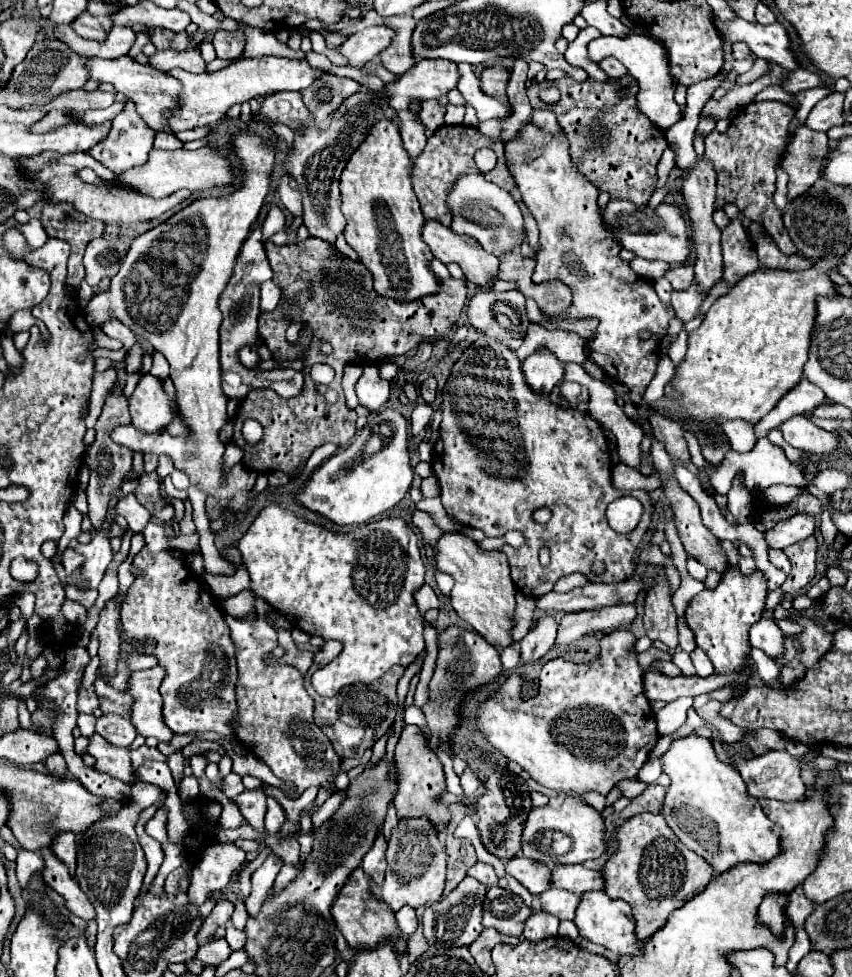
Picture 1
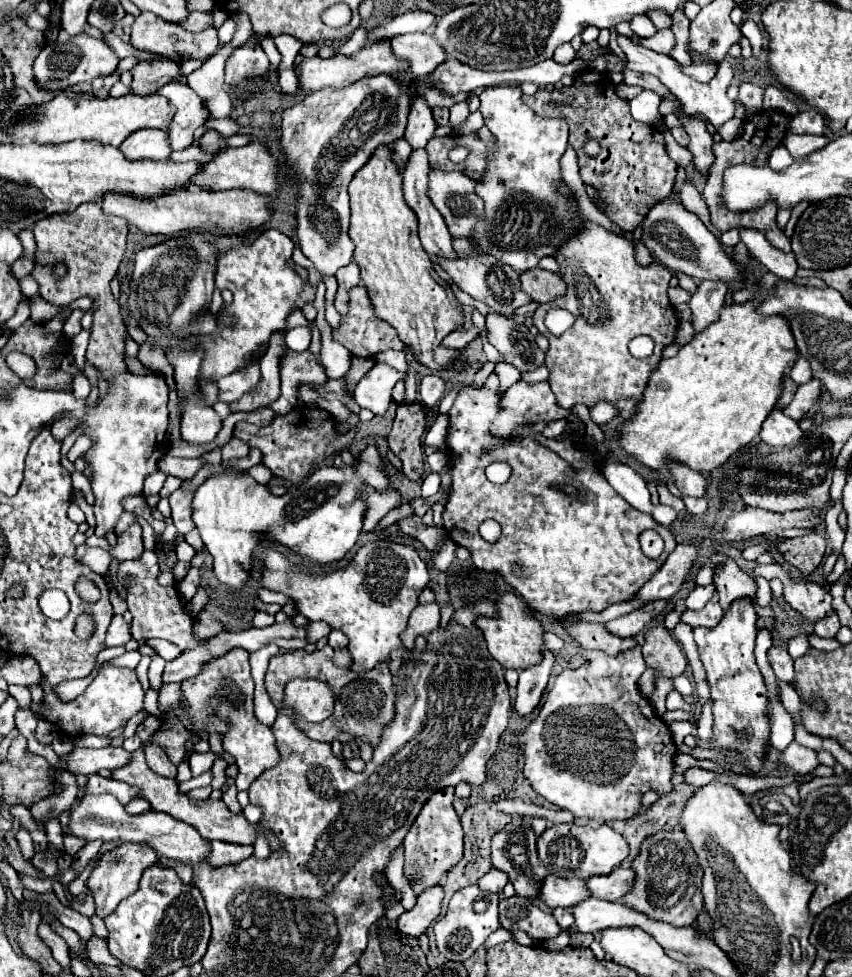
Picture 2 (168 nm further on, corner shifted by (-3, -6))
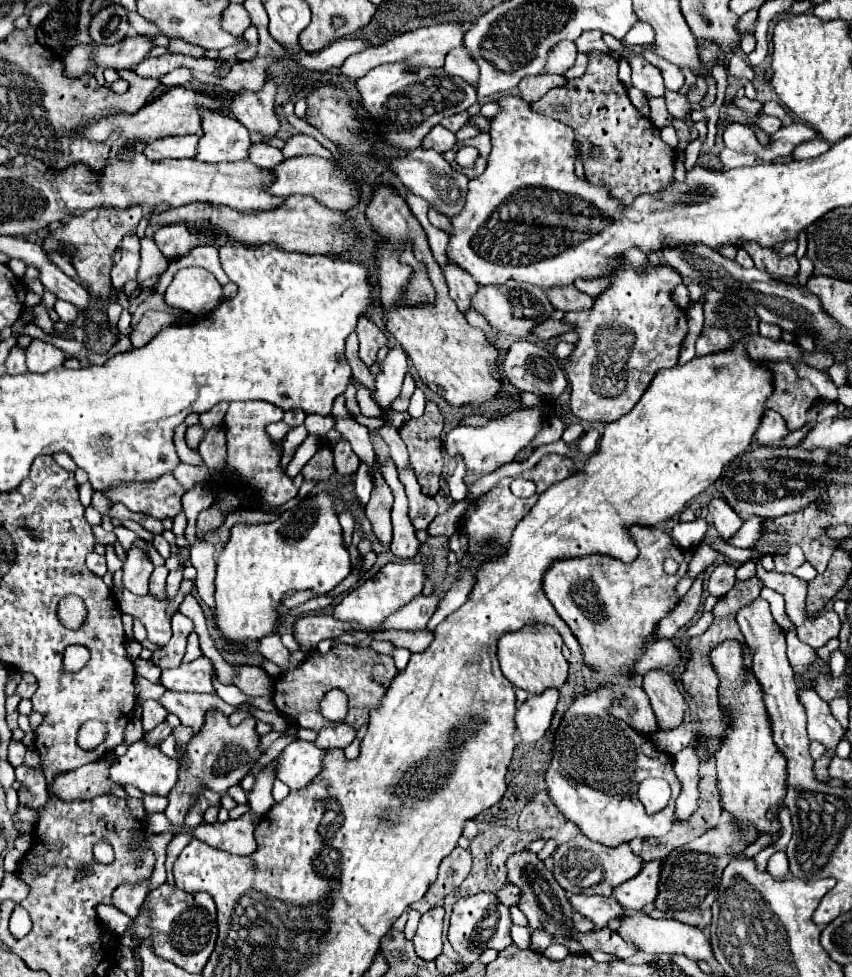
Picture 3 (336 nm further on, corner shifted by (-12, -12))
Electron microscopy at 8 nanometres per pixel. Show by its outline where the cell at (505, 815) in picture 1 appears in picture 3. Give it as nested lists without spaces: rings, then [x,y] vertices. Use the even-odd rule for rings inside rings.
[[[519,850],[515,854],[511,854],[511,858],[507,858],[507,878],[511,884],[515,884],[517,888],[521,888],[521,900],[519,900],[519,910],[527,916],[529,920],[529,928],[545,928],[547,932],[557,936],[559,944],[565,944],[569,948],[571,954],[581,954],[583,948],[573,942],[573,940],[565,940],[565,934],[573,930],[571,924],[571,914],[573,908],[565,896],[565,890],[557,884],[557,880],[553,878],[551,870],[545,866],[545,862],[531,850]]]

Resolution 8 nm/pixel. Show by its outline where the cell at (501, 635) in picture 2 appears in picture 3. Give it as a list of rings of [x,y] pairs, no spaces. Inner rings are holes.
[[[531,622],[525,628],[517,632],[507,632],[497,642],[497,656],[501,664],[501,672],[507,676],[507,680],[529,694],[539,694],[545,688],[561,688],[561,684],[567,680],[569,662],[561,654],[563,640],[559,632],[555,632],[547,624]]]

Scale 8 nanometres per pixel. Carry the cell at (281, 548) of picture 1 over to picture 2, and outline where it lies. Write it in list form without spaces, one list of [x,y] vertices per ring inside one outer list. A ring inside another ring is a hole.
[[[374,540],[364,544],[344,570],[336,570],[328,576],[310,576],[304,572],[296,572],[294,564],[290,564],[284,558],[278,546],[266,546],[262,552],[262,562],[266,564],[266,570],[262,572],[262,578],[260,578],[260,584],[264,588],[288,594],[298,602],[296,604],[298,612],[302,612],[308,620],[324,620],[334,630],[342,630],[350,638],[350,652],[354,658],[352,670],[358,674],[368,672],[378,662],[388,662],[388,654],[396,646],[400,646],[400,632],[406,628],[408,616],[416,608],[418,594],[424,590],[428,582],[428,570],[424,560],[418,556],[418,552],[412,546],[396,544],[390,540]]]

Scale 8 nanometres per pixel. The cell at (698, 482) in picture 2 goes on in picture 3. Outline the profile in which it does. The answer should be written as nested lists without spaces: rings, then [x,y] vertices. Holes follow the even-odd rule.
[[[713,498],[707,504],[707,512],[713,518],[713,524],[717,528],[717,532],[727,540],[731,538],[743,524],[743,520],[731,510],[731,506],[727,506],[727,502],[723,498]]]

